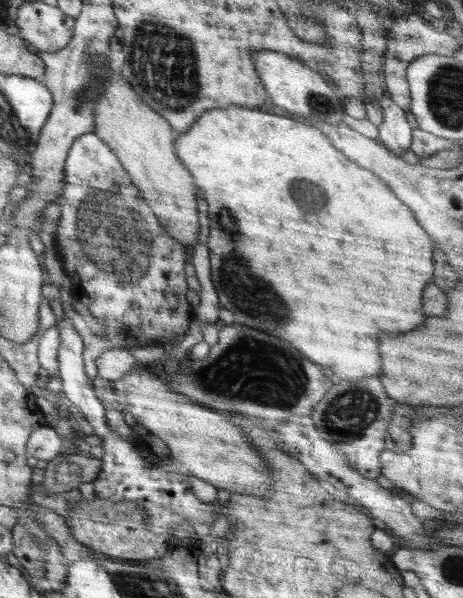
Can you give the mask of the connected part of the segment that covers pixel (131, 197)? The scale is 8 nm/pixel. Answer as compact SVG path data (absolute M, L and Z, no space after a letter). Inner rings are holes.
M93 131L85 133L74 140L65 161L64 172L65 184L63 192L56 201L58 205L60 205L62 212L58 220L58 226L56 227L57 236L55 245L64 273L68 273L68 277L70 277L70 281L73 285L71 291L72 297L77 298L78 301L82 302L82 305L86 305L86 309L89 309L90 313L98 318L99 322L110 326L118 334L120 332L136 330L138 335L153 340L162 339L162 341L168 341L172 337L175 339L182 337L189 331L193 314L191 306L188 304L185 296L186 291L189 289L185 276L185 263L189 258L189 249L186 245L175 240L163 228L163 225L159 223L154 212L150 209L150 206L145 202L142 192L132 183L129 173L122 167L114 150L109 145L106 145ZM166 289L170 289L174 295L178 296L178 306L170 308L168 302L166 302L166 296L164 296Z

